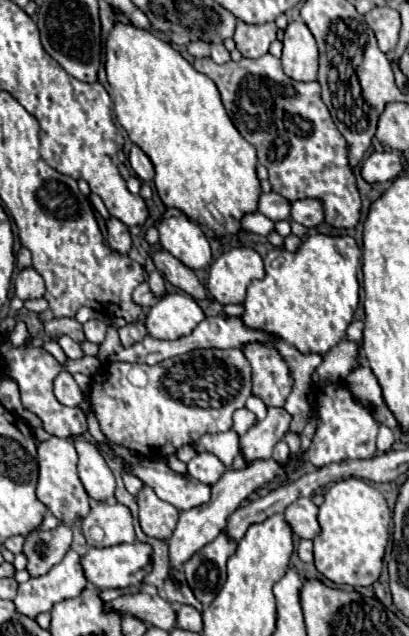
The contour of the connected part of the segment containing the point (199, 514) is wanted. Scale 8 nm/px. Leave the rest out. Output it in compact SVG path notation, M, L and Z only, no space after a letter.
M268 459L264 463L252 463L252 467L244 467L240 471L228 471L222 475L222 479L218 483L212 485L212 499L200 507L194 507L192 511L182 511L180 513L180 521L172 533L172 537L168 539L170 545L170 563L172 569L178 569L182 563L186 563L196 551L200 551L200 547L204 547L206 543L210 543L212 539L216 539L218 533L222 533L226 529L228 517L240 507L242 501L246 501L246 497L256 491L258 487L262 487L264 483L270 483L274 477L294 471L298 467L296 461L292 461L288 467L280 467L276 461Z

